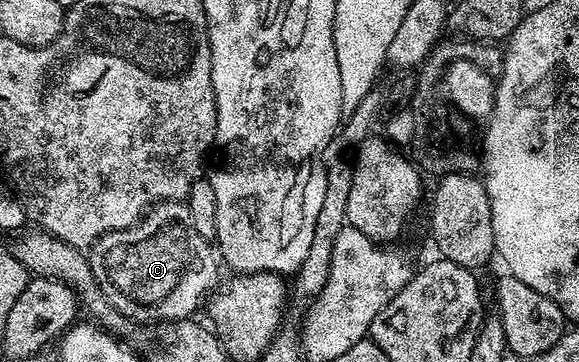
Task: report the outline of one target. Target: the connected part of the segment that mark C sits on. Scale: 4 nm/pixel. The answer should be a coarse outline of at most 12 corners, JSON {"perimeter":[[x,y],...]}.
{"perimeter":[[187,202],[149,207],[92,244],[125,320],[195,316],[217,286]]}

